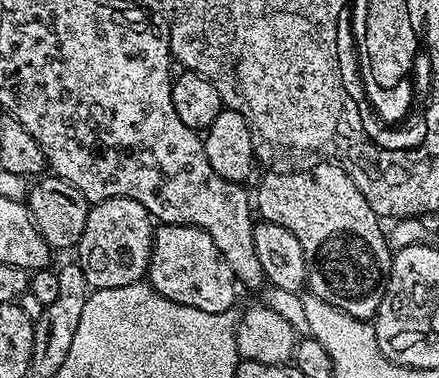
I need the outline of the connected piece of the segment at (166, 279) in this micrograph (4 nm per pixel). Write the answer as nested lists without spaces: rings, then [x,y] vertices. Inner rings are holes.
[[[165,223],[155,228],[152,252],[146,276],[148,286],[162,297],[178,305],[190,305],[202,309],[202,313],[227,315],[236,303],[238,284],[226,257],[218,253],[218,245],[201,227],[188,227],[177,223]]]

